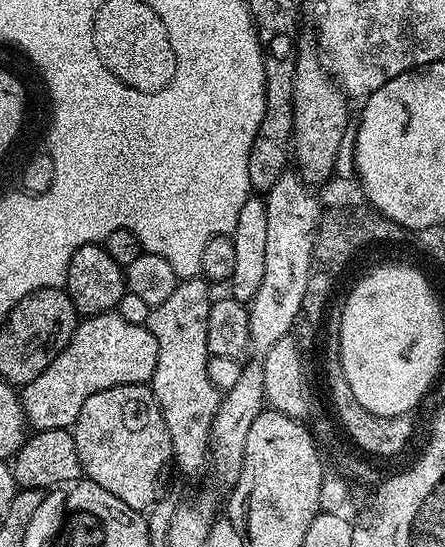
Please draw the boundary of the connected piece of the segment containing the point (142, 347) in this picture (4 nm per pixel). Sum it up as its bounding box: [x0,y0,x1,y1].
[21,310,157,432]

